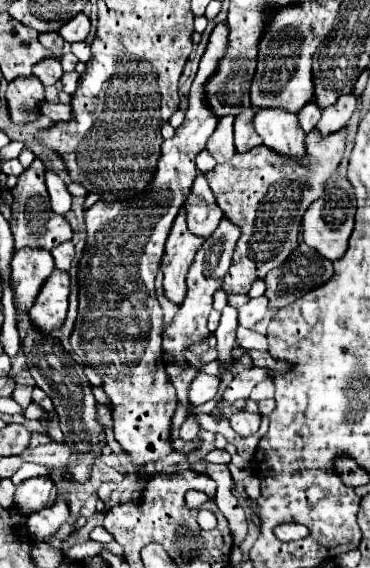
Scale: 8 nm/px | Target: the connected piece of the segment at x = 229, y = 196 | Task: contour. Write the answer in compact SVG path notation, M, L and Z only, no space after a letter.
M346 129L326 137L322 137L318 131L310 131L306 135L304 159L286 159L260 145L248 153L236 153L228 163L216 165L206 173L208 185L216 195L224 217L242 231L228 275L222 279L222 291L248 293L256 279L264 279L270 269L280 267L298 247L302 215L310 203L324 193L326 181L336 175L344 153L344 143Z

